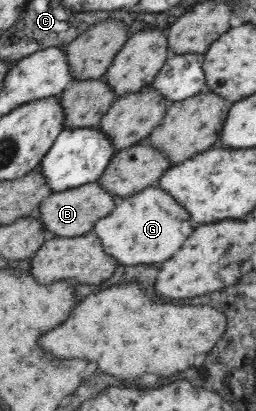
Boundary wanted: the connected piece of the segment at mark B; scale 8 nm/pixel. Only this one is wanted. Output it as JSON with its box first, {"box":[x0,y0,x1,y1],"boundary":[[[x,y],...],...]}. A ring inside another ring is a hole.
{"box":[36,183,115,237],"boundary":[[[89,183],[77,189],[53,192],[40,202],[36,213],[40,216],[41,223],[49,236],[75,237],[75,235],[89,233],[95,221],[107,217],[113,209],[115,209],[115,199],[99,183]]]}

